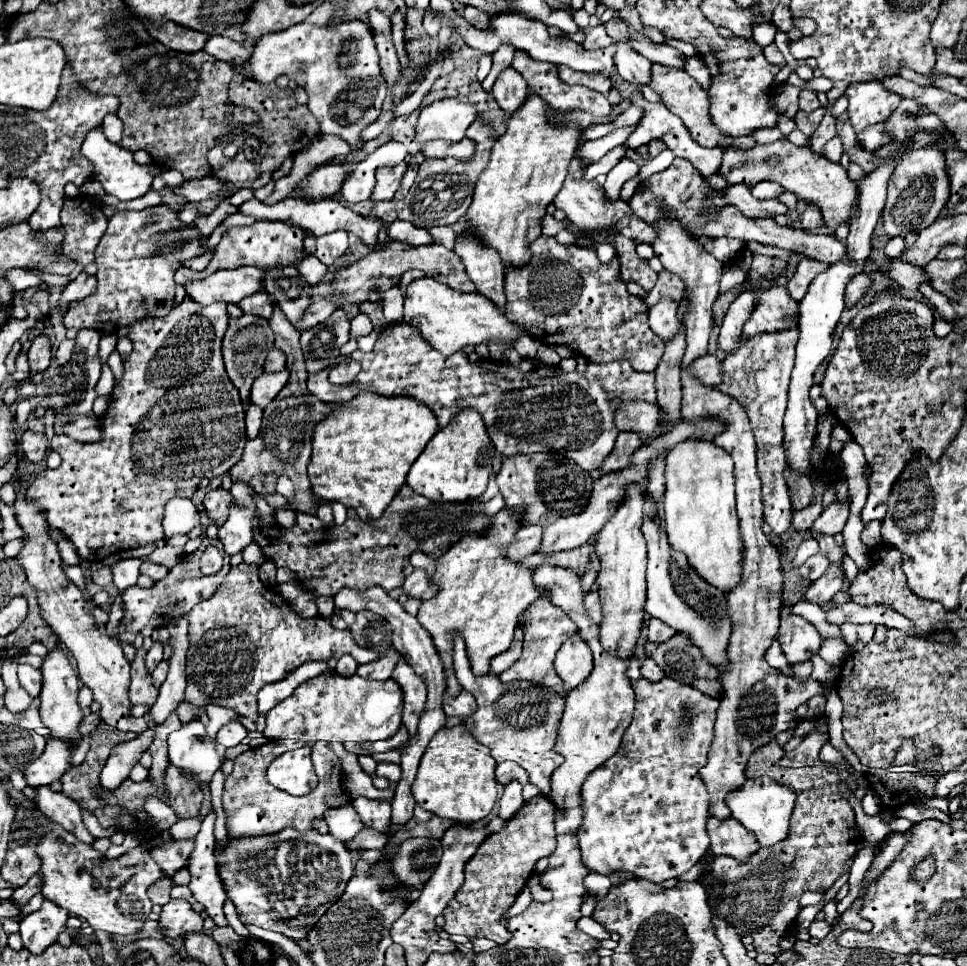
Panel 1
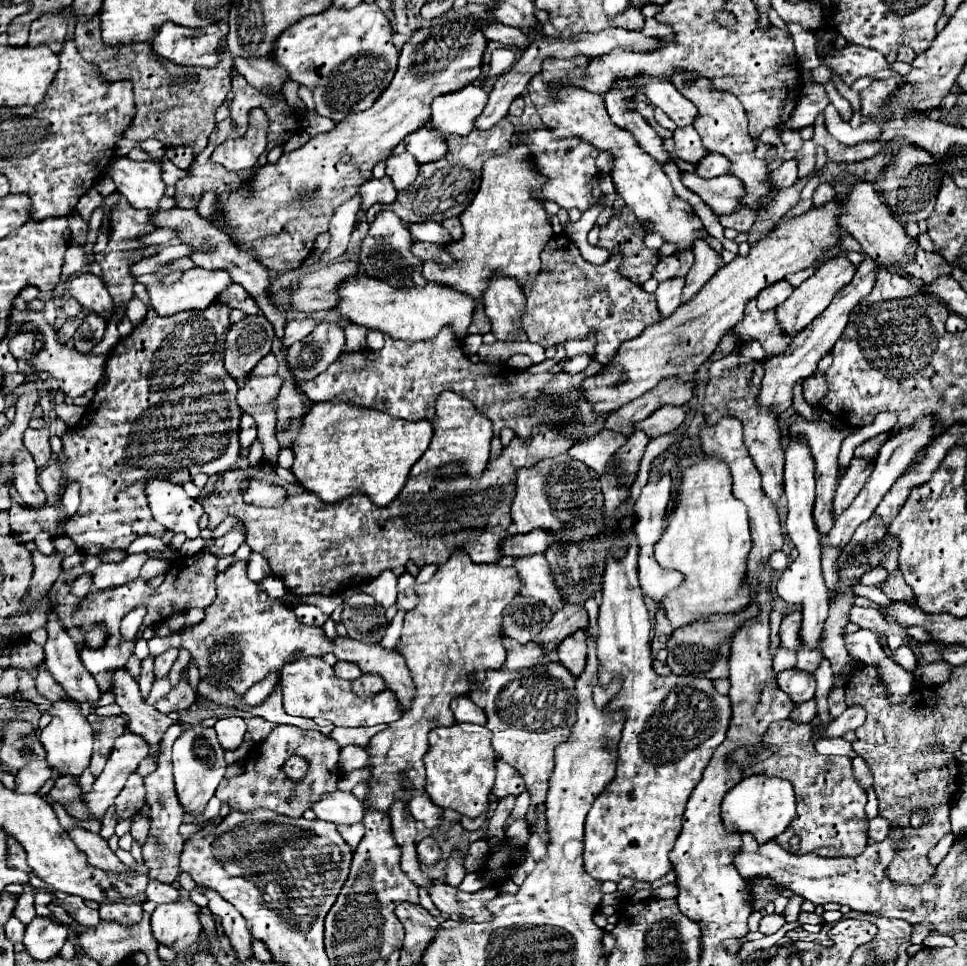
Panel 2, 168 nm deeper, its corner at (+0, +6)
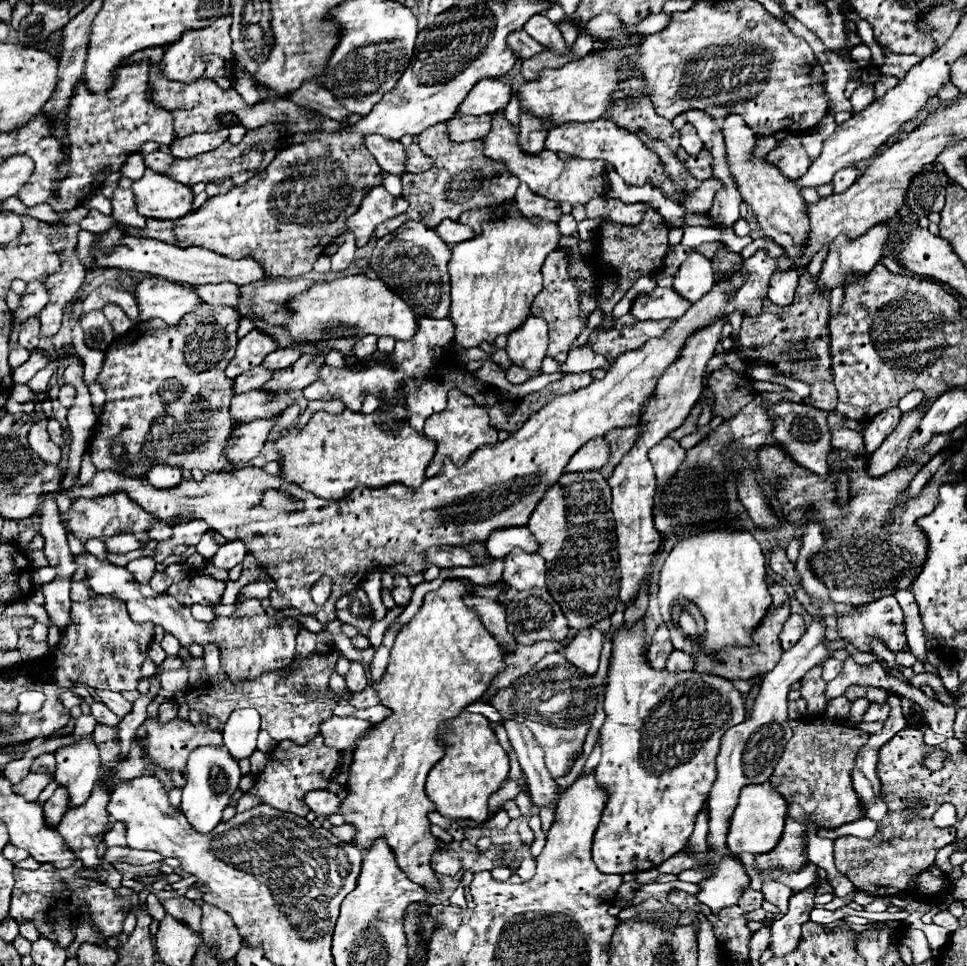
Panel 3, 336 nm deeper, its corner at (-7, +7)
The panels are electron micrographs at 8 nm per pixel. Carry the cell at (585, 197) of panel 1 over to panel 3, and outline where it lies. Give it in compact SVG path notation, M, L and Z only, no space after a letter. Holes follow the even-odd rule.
M499 112L493 118L493 128L485 136L485 156L493 160L501 160L507 164L509 172L515 174L521 182L525 182L535 194L553 200L553 202L569 202L569 204L587 204L589 200L605 194L606 175L605 161L585 160L585 158L569 158L563 160L551 150L541 150L539 154L529 154L519 148L515 126Z

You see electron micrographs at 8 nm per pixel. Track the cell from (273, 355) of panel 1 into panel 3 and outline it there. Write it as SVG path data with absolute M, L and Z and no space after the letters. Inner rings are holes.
M261 364L243 372L243 376L237 376L235 378L235 392L241 394L241 392L247 392L247 390L253 390L253 388L263 388L263 384L267 384L267 380L271 380L273 372L267 372L267 368L263 368Z

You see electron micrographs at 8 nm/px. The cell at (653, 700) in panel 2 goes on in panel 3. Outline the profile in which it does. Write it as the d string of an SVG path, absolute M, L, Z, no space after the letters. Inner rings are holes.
M643 618L637 620L633 626L621 624L619 628L613 628L613 652L611 652L611 664L609 664L609 676L607 676L607 686L605 686L605 700L603 700L603 710L607 714L605 724L601 728L601 748L603 756L599 766L595 768L595 778L597 782L609 792L607 806L601 814L599 828L593 836L593 862L599 872L603 874L637 874L645 872L651 868L657 868L661 862L671 858L675 852L683 850L693 828L695 828L695 816L701 812L703 804L707 802L711 784L715 782L715 758L719 754L719 744L723 738L723 732L727 728L733 728L735 724L741 724L745 720L745 708L743 708L743 696L733 688L733 684L725 678L709 676L709 674L697 674L697 672L667 672L667 670L655 670L651 668L647 656L645 656L645 622Z

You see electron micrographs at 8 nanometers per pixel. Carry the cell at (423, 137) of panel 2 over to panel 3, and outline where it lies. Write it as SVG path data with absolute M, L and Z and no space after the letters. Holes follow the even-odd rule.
M417 142L407 148L407 170L405 172L425 172L431 168L431 156L423 156L423 150Z

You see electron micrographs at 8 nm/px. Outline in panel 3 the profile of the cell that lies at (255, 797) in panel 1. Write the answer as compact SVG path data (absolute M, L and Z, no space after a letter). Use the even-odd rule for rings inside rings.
M315 736L311 742L299 746L291 740L279 742L273 752L269 752L269 762L261 774L257 774L255 784L247 794L259 796L265 804L281 810L281 812L293 812L297 816L307 816L309 808L305 804L305 794L315 788L327 788L327 782L331 780L331 774L339 766L339 752L335 748L325 746L323 736Z

